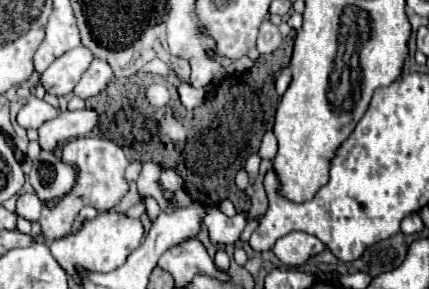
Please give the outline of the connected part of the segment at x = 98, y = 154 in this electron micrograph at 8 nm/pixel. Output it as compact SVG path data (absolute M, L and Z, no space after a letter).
M74 138L62 150L62 162L74 164L76 184L58 202L42 208L40 230L42 230L42 236L46 240L56 240L56 238L68 236L72 232L72 224L74 224L78 212L84 206L90 204L98 212L110 210L128 194L128 188L130 188L130 182L124 176L124 170L128 166L128 158L126 158L124 150L112 140L106 140L106 138Z

